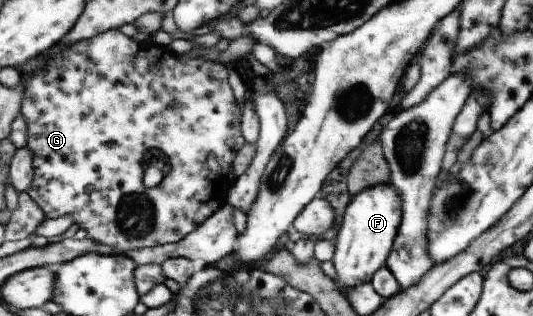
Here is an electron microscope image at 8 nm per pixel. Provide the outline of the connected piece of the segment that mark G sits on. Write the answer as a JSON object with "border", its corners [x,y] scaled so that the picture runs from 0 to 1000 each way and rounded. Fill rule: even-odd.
{"border":[[[214,92],[129,146],[88,193],[77,171],[69,187],[54,190],[32,218],[39,244],[49,253],[51,282],[45,288],[38,361],[53,396],[49,462],[64,484],[62,579],[49,608],[81,665],[86,693],[109,696],[113,687],[131,680],[152,725],[163,728],[167,756],[205,778],[220,804],[235,804],[248,788],[338,766],[426,646],[428,611],[439,576],[428,563],[426,544],[445,481],[462,456],[450,411],[454,358],[428,259],[428,222],[415,199],[373,184],[336,196],[334,184],[336,177],[325,174],[310,146],[281,136],[259,139],[250,120],[229,108],[223,92]],[[280,525],[291,525],[306,547],[306,576],[283,598],[270,589],[270,551]]]}

